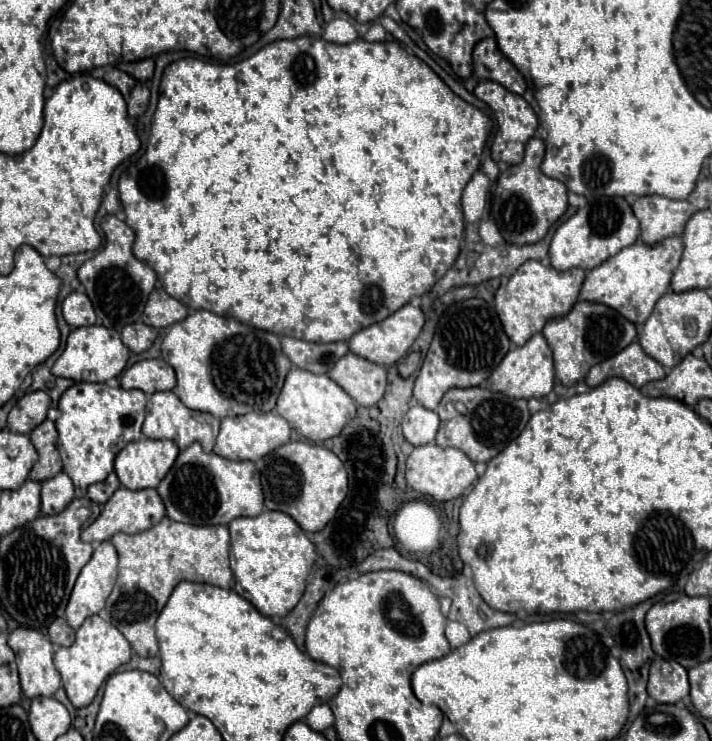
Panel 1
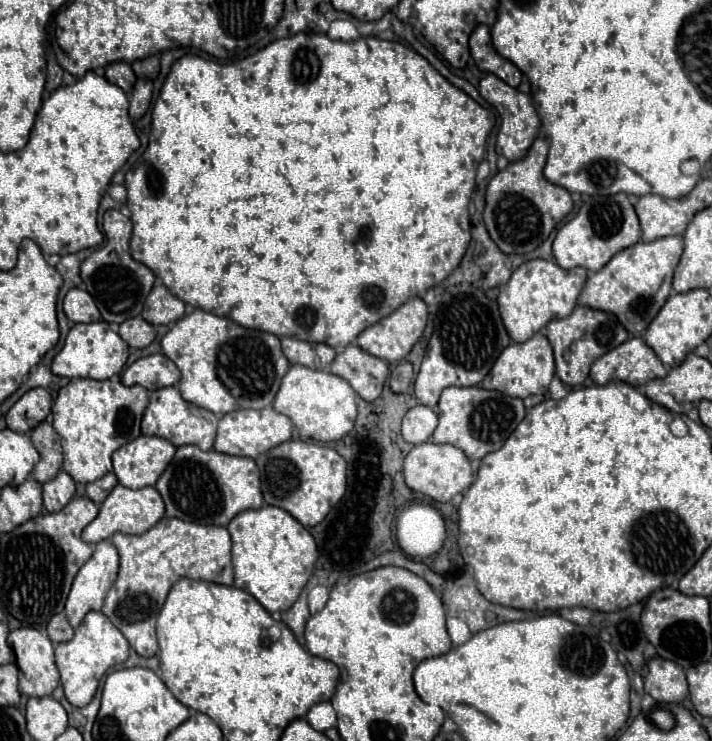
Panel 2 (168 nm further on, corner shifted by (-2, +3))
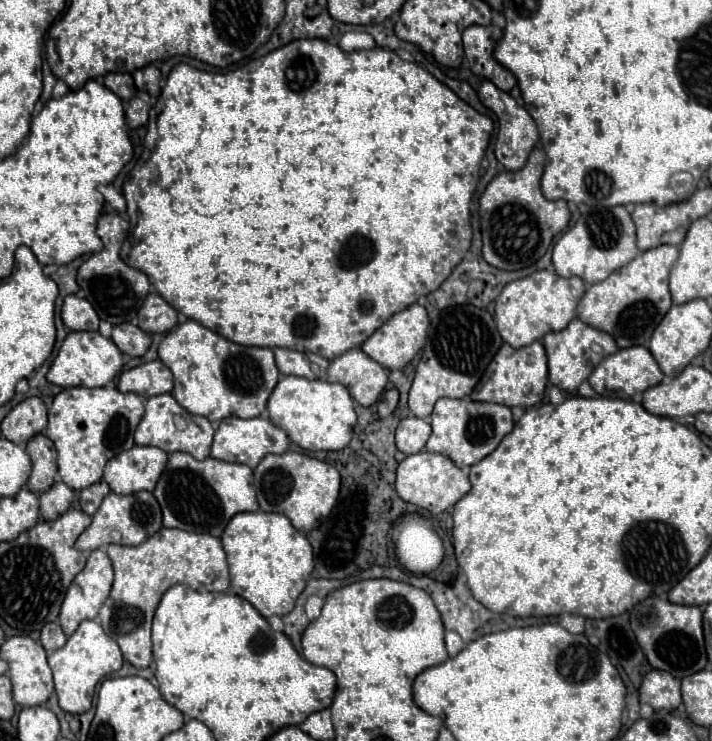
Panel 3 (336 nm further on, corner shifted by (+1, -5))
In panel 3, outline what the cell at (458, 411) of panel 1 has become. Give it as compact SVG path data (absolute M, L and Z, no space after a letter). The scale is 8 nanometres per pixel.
M440 398L434 406L434 412L430 416L432 420L432 436L428 438L426 450L438 452L454 460L458 468L472 466L474 462L480 462L488 454L492 454L502 438L514 430L514 418L512 410L502 404L488 404L488 402L474 402L470 398Z

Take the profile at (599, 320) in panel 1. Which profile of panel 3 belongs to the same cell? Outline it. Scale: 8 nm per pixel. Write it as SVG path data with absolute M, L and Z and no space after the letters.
M574 318L564 330L546 334L542 338L542 344L544 344L546 354L548 354L550 382L554 386L558 386L560 390L566 390L566 392L574 392L592 374L594 366L598 366L598 362L604 356L610 356L618 350L616 342L614 342L614 338L610 338L610 334L596 330L578 318Z

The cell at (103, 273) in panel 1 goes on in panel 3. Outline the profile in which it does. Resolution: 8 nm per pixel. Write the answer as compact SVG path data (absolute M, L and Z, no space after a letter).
M104 214L98 220L98 236L104 242L104 248L92 254L78 270L78 286L86 294L84 298L94 306L100 320L108 320L110 324L118 326L122 322L130 322L136 318L148 290L150 282L146 274L136 268L130 268L120 258L120 246L128 236L128 222L118 214Z

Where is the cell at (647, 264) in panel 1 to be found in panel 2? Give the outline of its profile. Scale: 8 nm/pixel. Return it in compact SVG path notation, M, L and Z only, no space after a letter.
M665 236L655 242L639 240L637 244L617 252L599 272L589 274L581 292L581 304L615 314L629 334L643 334L671 294L671 280L681 252L681 236Z

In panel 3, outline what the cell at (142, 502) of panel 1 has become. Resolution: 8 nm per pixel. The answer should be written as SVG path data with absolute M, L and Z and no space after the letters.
M110 492L96 514L92 516L92 524L78 536L76 548L82 552L92 552L98 546L108 546L108 544L124 544L124 546L138 546L152 534L156 534L162 526L162 512L152 496L152 492L136 492L130 496L120 496Z

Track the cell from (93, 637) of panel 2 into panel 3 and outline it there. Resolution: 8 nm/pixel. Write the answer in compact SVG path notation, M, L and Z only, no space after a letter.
M84 620L78 630L68 638L66 646L48 656L48 664L54 674L60 708L70 714L82 714L92 706L92 694L96 684L106 674L118 672L122 668L122 652L96 620Z

